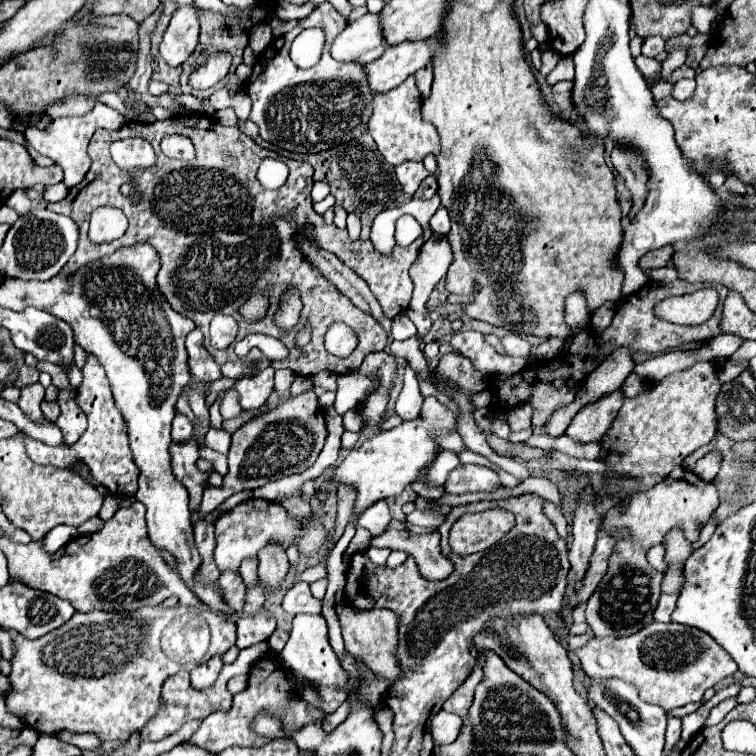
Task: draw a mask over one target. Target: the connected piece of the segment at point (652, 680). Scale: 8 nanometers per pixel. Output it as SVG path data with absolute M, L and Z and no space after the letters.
M653 622L641 632L621 640L591 638L587 646L579 648L575 654L589 678L619 678L631 682L639 690L643 702L657 704L663 710L701 702L707 688L713 688L717 682L737 672L737 662L733 662L733 658L707 632L675 622Z

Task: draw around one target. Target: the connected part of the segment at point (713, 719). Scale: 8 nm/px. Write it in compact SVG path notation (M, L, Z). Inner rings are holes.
M731 696L731 698L727 698L727 700L719 702L719 704L711 710L711 714L709 714L709 718L707 718L705 726L707 726L707 724L717 724L717 722L721 722L721 720L723 720L723 716L725 716L733 706L737 706L737 704L739 704L739 702L737 702L737 696Z

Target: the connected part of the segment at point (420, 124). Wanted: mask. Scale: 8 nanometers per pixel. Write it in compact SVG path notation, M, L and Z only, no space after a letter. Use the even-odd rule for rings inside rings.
M409 76L403 84L397 88L377 94L373 100L373 116L369 120L369 134L373 136L379 152L391 166L399 166L407 160L423 162L427 154L439 152L439 136L433 124L421 120L421 94L417 90L415 78Z

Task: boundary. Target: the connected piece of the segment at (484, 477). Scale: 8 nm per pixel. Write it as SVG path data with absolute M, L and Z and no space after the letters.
M457 466L449 480L445 482L445 492L465 494L465 492L495 492L501 486L499 474L487 466Z

